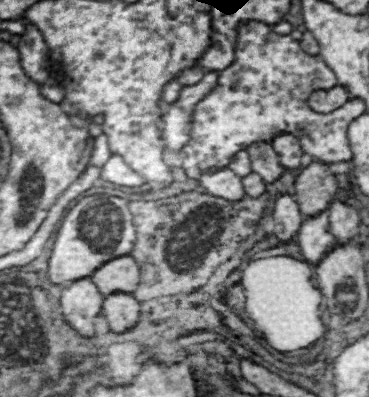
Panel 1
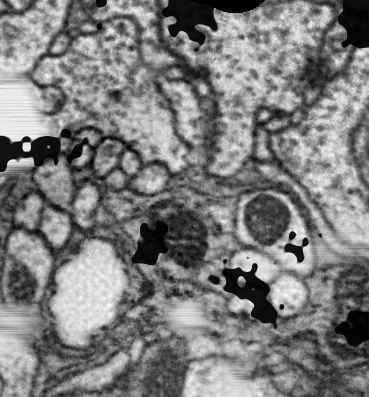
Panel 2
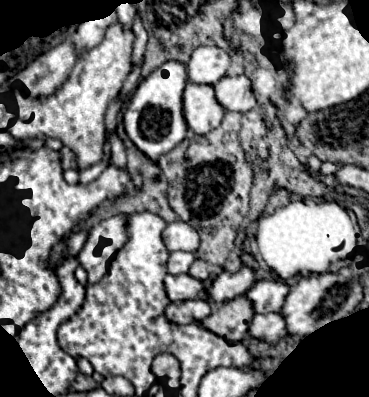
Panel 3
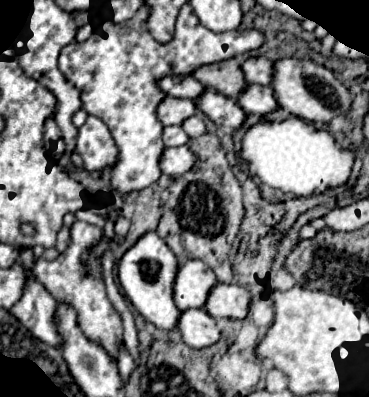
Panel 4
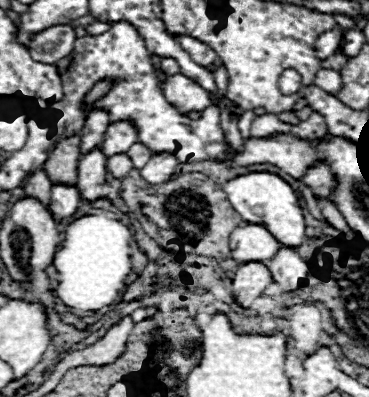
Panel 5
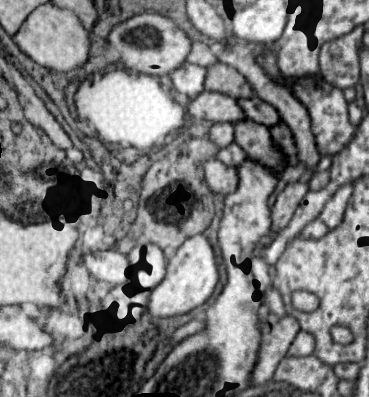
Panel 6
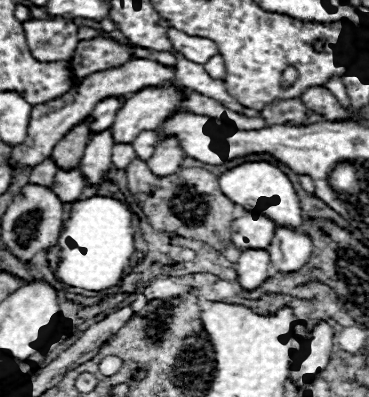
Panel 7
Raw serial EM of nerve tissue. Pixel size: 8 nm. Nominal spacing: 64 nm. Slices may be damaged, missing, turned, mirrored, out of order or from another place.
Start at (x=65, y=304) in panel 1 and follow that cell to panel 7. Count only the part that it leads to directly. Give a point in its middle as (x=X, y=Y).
(x=291, y=250)

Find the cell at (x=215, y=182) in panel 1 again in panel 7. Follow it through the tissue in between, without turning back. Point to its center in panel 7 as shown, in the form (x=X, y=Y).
(x=168, y=159)

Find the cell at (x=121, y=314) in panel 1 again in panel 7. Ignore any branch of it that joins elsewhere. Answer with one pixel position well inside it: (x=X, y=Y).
(x=253, y=267)

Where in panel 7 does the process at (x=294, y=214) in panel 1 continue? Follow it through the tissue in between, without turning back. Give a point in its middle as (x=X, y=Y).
(x=95, y=164)

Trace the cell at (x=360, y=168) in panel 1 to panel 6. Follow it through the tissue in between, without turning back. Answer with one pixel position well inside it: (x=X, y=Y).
(x=263, y=22)

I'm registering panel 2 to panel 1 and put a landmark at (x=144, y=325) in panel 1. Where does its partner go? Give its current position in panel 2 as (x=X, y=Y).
(x=224, y=325)

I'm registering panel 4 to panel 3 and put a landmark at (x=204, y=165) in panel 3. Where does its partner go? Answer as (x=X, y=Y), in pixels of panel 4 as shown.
(x=202, y=232)

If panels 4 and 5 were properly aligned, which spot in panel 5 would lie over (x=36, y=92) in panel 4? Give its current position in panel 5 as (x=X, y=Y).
(x=170, y=17)

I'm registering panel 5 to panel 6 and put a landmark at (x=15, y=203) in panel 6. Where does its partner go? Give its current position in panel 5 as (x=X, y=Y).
(x=187, y=368)

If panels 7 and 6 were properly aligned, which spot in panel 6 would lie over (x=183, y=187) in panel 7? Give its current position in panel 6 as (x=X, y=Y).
(x=196, y=197)

